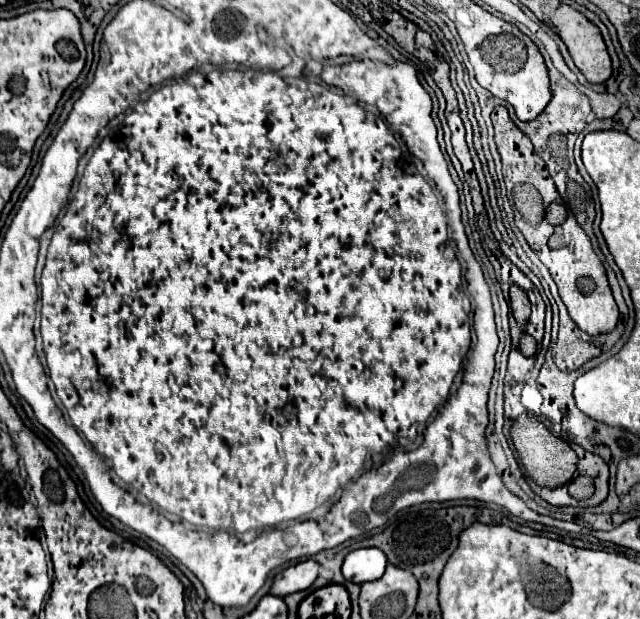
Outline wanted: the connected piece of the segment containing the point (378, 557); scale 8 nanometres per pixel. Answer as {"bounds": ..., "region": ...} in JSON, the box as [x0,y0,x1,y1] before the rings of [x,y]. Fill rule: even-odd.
{"bounds":[343,548,387,584],"region":[[[361,548],[347,554],[343,562],[343,576],[349,582],[363,584],[383,576],[387,568],[387,556],[379,548]]]}

